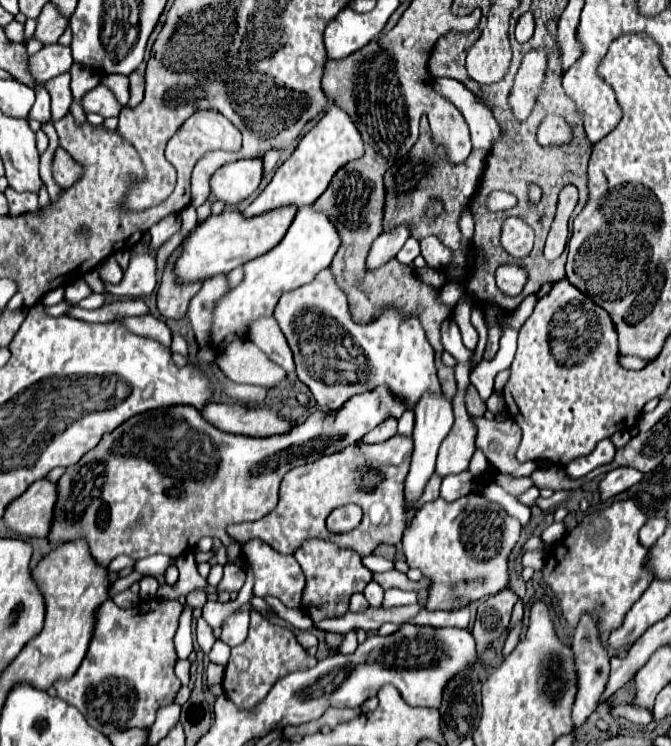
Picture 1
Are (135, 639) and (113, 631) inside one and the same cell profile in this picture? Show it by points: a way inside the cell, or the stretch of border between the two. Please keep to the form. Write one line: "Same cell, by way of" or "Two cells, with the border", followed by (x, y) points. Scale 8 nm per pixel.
Same cell, by way of (121, 641)

